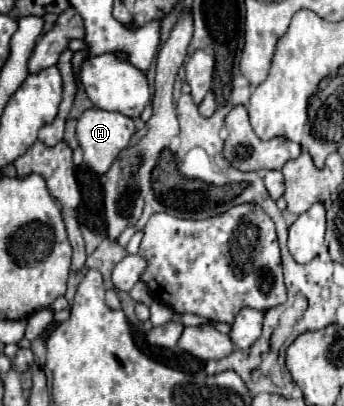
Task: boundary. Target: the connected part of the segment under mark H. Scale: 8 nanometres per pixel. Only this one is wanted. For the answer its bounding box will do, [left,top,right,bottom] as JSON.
[76,107,136,173]

